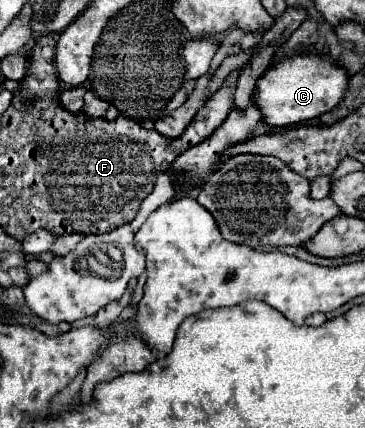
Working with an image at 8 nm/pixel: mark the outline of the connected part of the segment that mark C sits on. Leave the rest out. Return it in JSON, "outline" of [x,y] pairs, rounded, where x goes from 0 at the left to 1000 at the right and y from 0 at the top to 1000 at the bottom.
{"outline":[[[800,131],[756,145],[701,192],[701,234],[740,294],[795,294],[910,257],[953,206],[953,173],[942,159],[877,131]]]}

